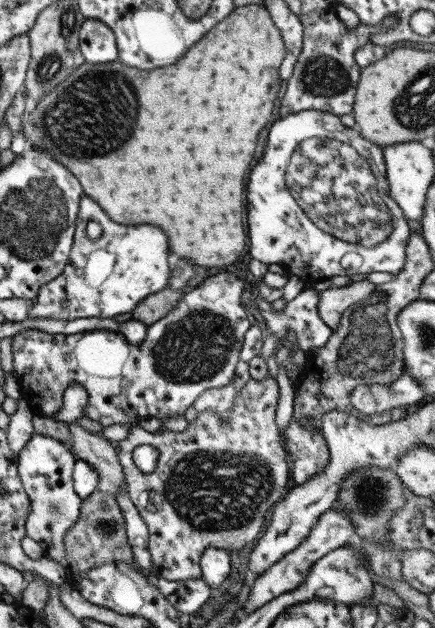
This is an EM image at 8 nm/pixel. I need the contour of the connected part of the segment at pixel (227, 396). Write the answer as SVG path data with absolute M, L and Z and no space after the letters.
M239 360L235 365L235 374L232 380L222 388L203 390L196 401L191 404L191 408L197 414L209 411L217 415L222 421L228 419L231 416L236 392L246 384L249 378L247 362Z

